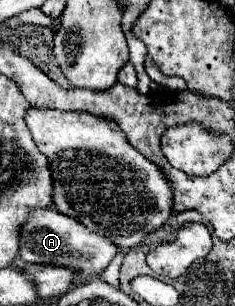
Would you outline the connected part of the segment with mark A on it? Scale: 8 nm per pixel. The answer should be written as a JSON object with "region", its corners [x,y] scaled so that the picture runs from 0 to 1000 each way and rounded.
{"region":[[[226,676],[140,683],[115,729],[98,729],[89,755],[81,755],[81,846],[89,853],[319,873],[336,886],[336,899],[353,899],[353,905],[396,905],[396,899],[430,892],[464,866],[464,853],[489,840],[498,820],[506,820],[506,807],[481,801],[464,781],[379,755],[336,722],[251,696]]]}

